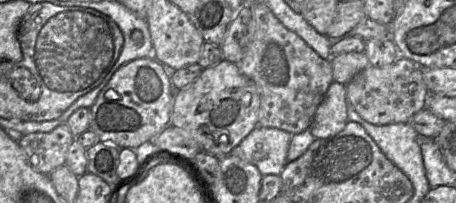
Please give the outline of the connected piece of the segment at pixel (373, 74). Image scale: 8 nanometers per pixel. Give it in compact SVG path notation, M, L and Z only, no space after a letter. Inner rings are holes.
M401 56L389 66L369 65L345 85L347 100L355 111L371 124L408 123L416 113L426 108L429 99L422 69L417 63Z

